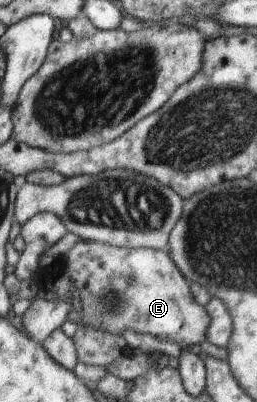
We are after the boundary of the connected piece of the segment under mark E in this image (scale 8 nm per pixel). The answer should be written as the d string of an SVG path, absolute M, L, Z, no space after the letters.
M101 242L78 243L62 256L69 269L71 284L82 293L83 310L79 312L82 324L114 334L124 329L151 333L160 340L174 341L181 348L200 345L206 340L210 315L206 306L195 301L191 285L179 271L168 251L153 248L116 248Z

